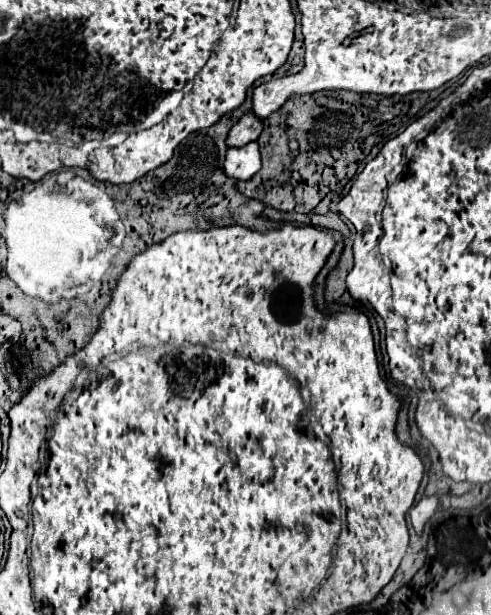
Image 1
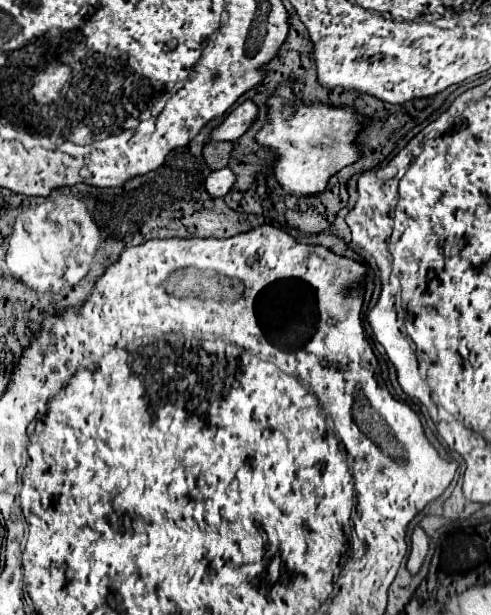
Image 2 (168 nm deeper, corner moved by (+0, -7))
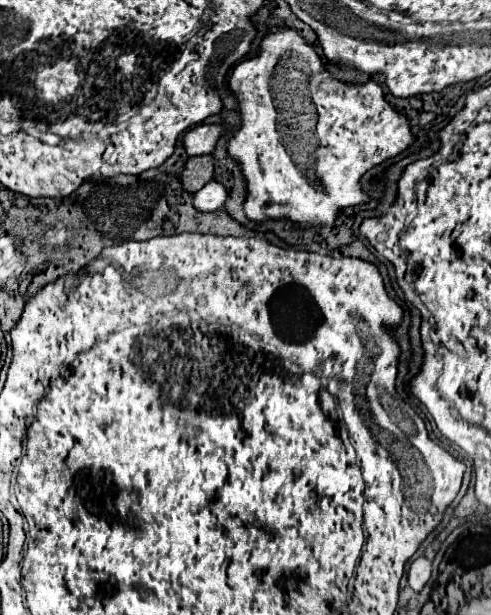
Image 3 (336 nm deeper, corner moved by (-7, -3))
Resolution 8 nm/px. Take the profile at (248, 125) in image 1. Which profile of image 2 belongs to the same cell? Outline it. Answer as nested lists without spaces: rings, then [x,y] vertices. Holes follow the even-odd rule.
[[[208,142],[204,146],[204,160],[212,170],[224,168],[230,162],[232,150],[234,150],[234,142]]]

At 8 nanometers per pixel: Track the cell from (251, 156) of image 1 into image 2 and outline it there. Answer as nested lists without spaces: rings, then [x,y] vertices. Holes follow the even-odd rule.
[[[226,166],[226,168],[220,168],[220,170],[214,170],[208,180],[206,180],[206,190],[210,196],[218,198],[218,196],[226,196],[230,192],[230,188],[234,186],[236,182],[236,174]]]

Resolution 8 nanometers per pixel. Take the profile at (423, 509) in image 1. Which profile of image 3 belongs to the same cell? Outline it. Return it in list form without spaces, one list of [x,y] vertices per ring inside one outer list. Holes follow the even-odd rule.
[[[417,558],[415,562],[411,562],[411,568],[409,568],[409,586],[415,590],[415,592],[421,592],[423,586],[427,584],[431,576],[431,562],[427,558]]]

